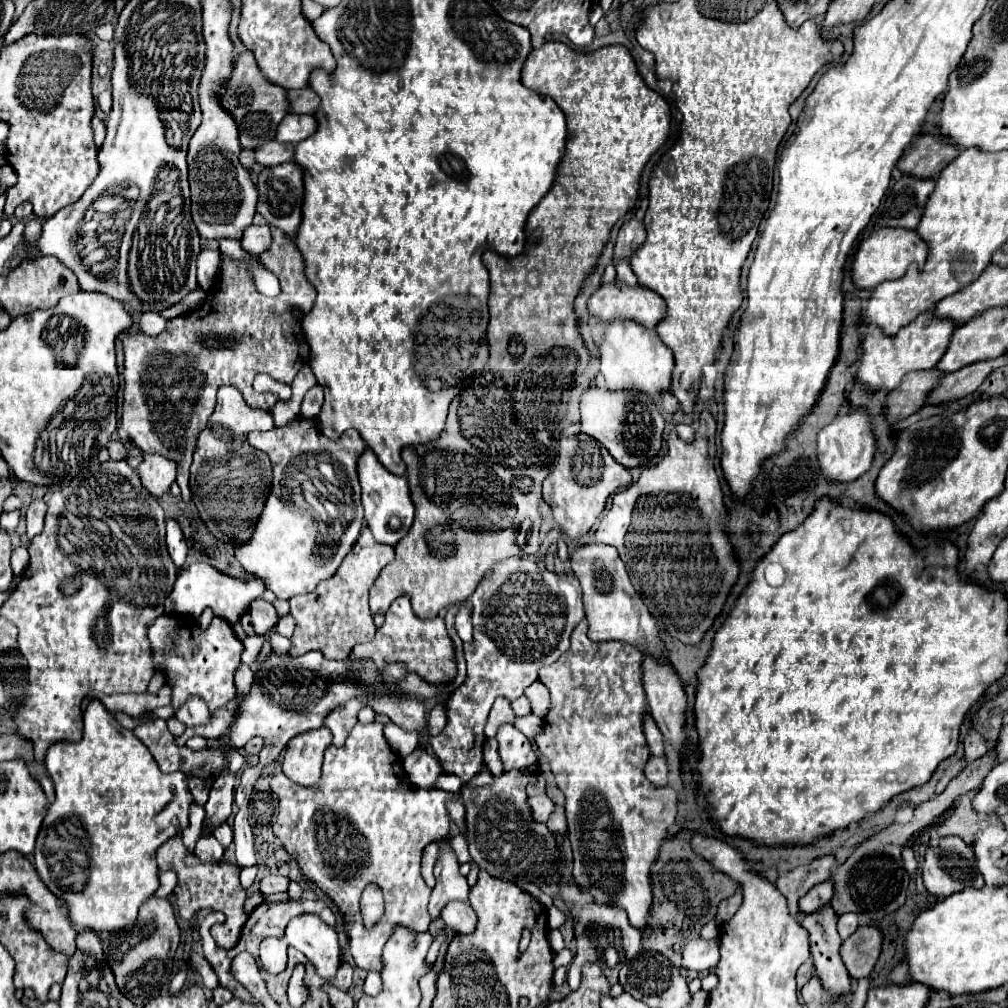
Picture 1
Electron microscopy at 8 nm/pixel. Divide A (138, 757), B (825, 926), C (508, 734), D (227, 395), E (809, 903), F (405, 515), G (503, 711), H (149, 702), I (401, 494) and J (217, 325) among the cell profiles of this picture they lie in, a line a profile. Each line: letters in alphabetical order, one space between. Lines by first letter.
A
B
C
D
E
F I
G
H
J

